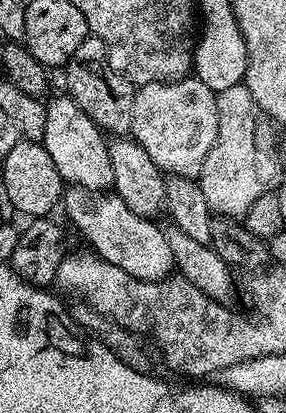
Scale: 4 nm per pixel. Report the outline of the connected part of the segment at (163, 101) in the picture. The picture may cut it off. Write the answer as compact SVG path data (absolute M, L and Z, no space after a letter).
M195 77L175 83L143 83L136 88L131 109L131 135L166 176L197 179L219 129L217 96Z

